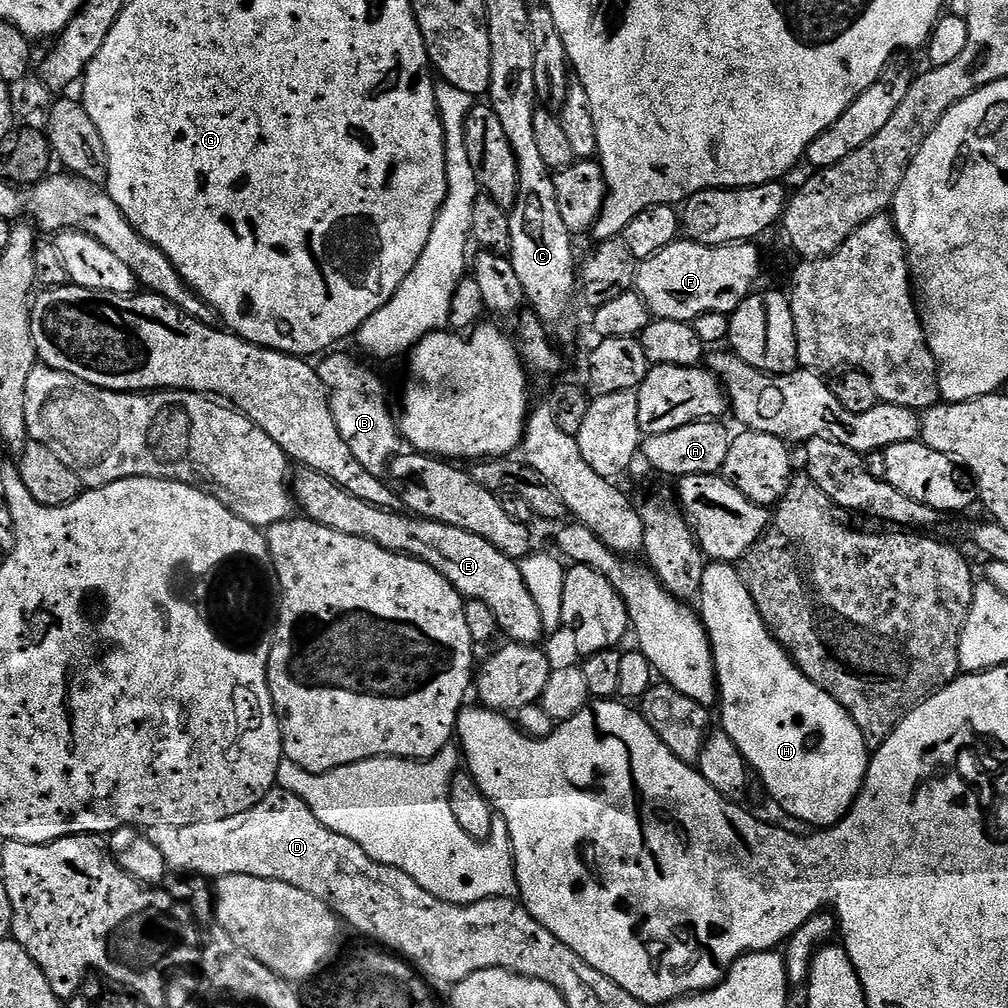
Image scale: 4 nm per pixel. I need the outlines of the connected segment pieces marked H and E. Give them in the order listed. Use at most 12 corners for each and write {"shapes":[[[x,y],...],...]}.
{"shapes":[[[737,565],[698,615],[722,730],[784,812],[831,826],[870,749],[784,653]],[[301,467],[294,504],[434,566],[509,641],[545,639],[519,563],[458,526],[370,506]]]}

